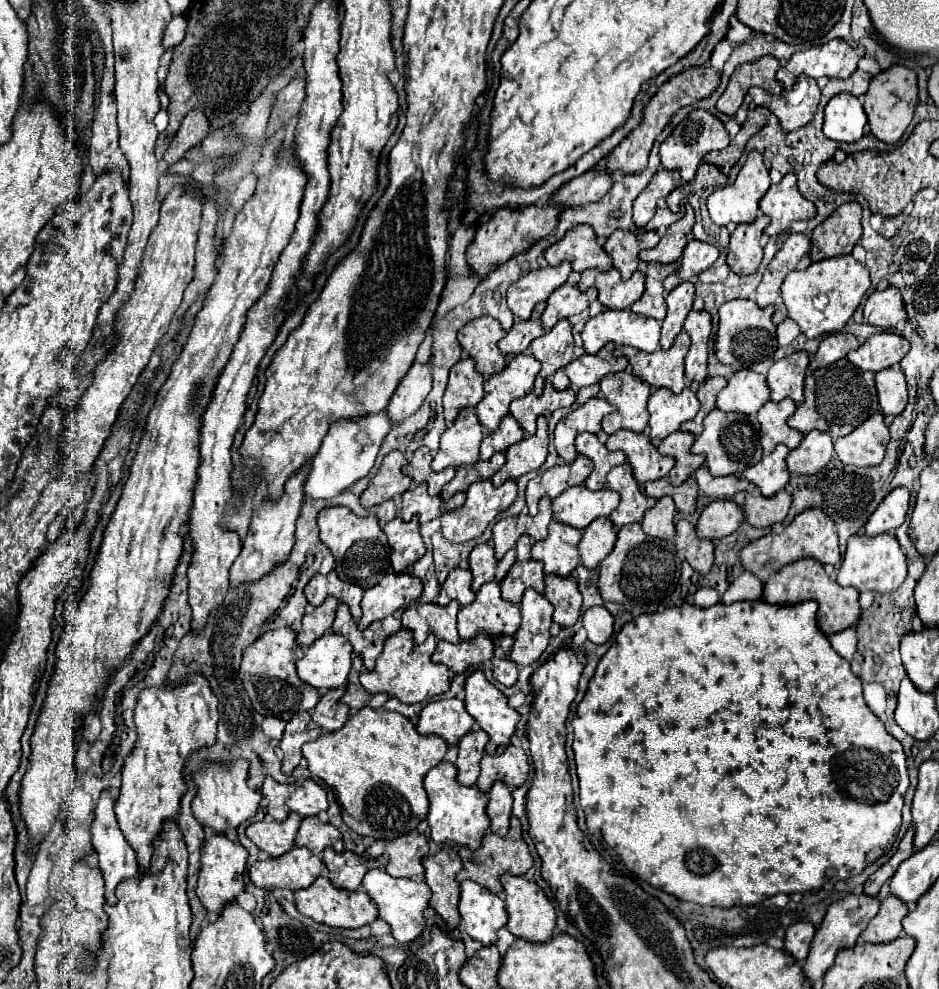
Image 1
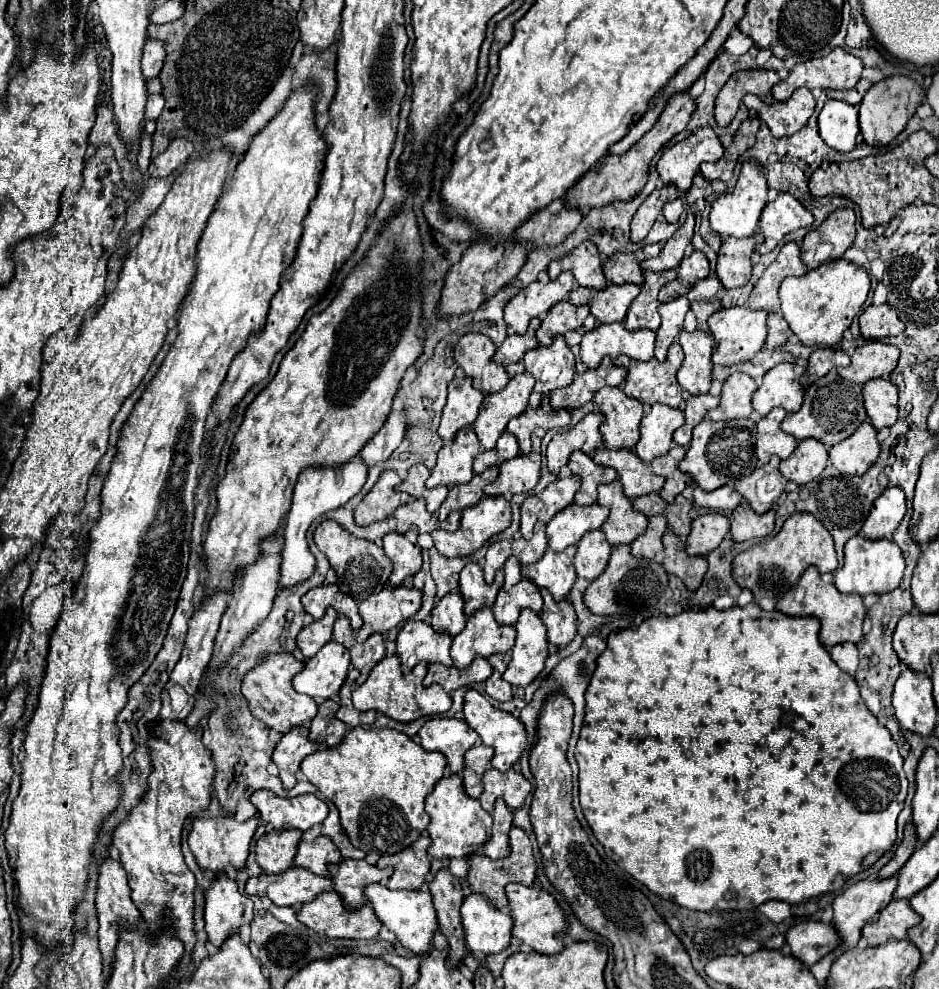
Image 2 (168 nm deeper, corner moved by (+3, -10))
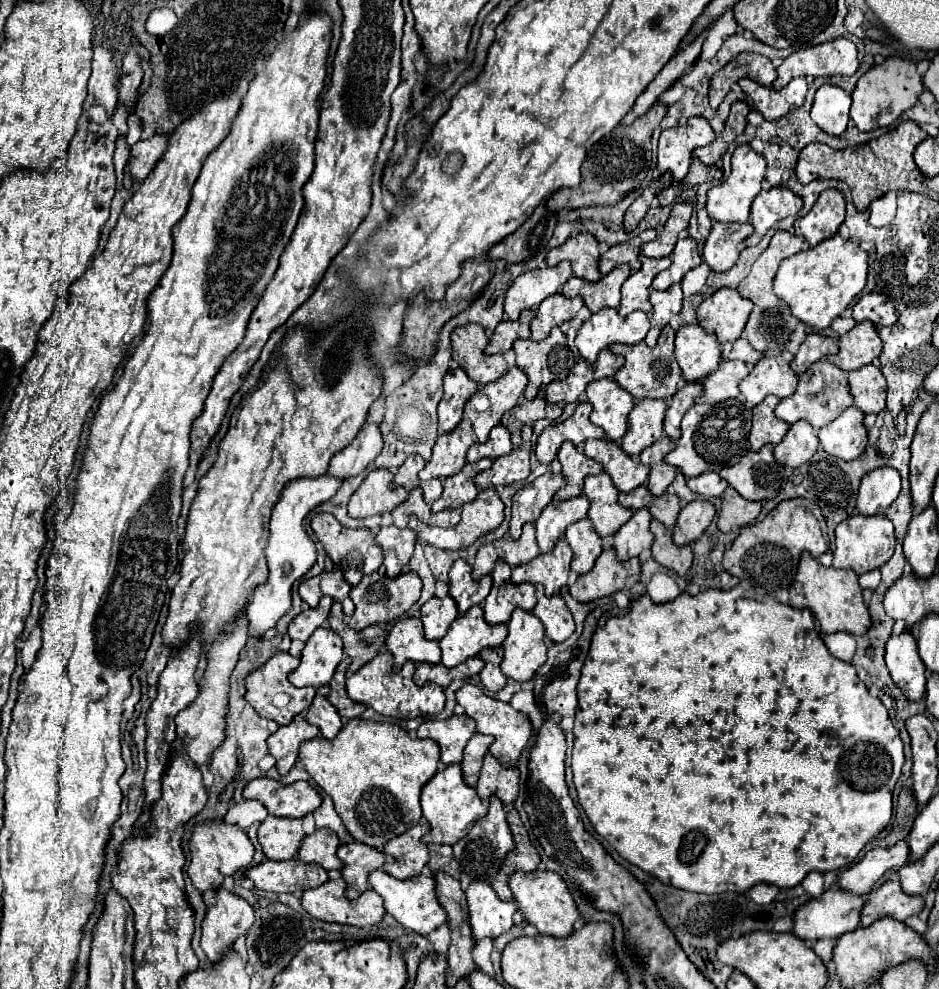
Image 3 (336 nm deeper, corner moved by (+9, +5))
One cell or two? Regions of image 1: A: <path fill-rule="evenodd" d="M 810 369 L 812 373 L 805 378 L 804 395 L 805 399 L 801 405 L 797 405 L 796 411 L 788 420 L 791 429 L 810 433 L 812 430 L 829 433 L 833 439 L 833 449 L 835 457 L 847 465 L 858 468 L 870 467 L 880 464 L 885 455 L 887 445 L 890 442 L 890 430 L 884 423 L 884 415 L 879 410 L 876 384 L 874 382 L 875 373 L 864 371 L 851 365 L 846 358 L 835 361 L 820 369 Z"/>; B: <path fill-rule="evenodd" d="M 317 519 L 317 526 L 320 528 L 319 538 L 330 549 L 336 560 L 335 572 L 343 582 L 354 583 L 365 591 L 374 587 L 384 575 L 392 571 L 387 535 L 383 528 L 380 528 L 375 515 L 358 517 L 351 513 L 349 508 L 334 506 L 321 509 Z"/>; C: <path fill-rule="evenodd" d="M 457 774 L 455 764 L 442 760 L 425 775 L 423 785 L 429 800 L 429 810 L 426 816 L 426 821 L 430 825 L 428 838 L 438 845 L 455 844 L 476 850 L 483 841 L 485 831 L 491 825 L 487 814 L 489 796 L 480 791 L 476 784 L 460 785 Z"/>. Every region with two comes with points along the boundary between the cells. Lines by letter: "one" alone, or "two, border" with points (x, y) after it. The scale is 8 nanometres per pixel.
A: two, border (879, 411), (868, 416), (850, 432), (833, 440)
B: one
C: one

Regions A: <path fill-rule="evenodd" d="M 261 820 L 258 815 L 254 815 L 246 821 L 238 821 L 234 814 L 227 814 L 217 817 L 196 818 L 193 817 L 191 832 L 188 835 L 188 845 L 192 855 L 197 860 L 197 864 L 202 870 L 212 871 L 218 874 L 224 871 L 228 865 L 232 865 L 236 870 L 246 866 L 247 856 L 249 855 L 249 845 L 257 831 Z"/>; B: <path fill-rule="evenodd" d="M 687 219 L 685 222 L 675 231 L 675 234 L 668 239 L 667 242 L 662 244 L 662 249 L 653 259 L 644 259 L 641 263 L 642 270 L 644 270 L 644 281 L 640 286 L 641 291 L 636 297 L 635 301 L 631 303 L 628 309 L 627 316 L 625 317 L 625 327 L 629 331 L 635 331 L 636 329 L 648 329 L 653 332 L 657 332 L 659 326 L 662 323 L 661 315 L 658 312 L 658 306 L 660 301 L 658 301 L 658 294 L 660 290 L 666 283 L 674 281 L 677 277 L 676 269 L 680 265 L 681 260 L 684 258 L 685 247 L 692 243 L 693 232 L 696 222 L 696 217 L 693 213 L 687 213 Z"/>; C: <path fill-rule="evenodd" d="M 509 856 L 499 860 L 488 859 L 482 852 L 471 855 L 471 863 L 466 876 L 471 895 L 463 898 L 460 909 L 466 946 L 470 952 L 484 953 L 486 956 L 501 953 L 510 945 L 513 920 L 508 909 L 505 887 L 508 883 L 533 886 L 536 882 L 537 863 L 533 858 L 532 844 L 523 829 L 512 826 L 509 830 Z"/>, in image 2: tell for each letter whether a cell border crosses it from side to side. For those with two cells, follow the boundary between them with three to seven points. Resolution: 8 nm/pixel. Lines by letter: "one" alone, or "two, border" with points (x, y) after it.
A: one
B: two, border (644, 270), (660, 270), (675, 270)
C: two, border (471, 893), (480, 892), (499, 909), (506, 909)

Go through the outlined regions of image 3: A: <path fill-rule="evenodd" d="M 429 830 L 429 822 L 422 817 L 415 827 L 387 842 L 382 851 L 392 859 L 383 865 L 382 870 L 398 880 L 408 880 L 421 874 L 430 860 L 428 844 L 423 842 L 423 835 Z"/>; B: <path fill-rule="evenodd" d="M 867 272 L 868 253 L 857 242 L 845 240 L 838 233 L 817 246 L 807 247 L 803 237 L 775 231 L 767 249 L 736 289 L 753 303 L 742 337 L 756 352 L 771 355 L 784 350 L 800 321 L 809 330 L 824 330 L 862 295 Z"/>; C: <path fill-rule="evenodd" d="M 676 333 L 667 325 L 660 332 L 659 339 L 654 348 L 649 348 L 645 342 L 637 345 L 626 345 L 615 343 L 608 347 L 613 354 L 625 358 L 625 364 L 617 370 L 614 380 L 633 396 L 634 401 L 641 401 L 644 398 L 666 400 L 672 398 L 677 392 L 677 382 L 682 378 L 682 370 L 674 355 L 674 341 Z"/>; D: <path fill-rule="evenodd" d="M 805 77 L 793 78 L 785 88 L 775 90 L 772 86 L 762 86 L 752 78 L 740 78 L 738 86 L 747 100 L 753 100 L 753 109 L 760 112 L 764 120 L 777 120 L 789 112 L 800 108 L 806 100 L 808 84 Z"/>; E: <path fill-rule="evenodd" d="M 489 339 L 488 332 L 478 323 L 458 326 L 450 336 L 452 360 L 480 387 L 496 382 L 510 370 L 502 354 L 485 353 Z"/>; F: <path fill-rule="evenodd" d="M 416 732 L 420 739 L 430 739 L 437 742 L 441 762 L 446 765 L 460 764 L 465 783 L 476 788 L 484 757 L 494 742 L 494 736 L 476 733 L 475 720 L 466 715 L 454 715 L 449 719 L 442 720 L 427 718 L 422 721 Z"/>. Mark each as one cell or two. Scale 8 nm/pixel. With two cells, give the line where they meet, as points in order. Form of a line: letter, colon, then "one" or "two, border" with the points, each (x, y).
A: one
B: two, border (807, 247), (786, 257), (779, 264), (772, 286), (799, 321)
C: one
D: one
E: one
F: two, border (475, 732), (464, 745), (460, 763)

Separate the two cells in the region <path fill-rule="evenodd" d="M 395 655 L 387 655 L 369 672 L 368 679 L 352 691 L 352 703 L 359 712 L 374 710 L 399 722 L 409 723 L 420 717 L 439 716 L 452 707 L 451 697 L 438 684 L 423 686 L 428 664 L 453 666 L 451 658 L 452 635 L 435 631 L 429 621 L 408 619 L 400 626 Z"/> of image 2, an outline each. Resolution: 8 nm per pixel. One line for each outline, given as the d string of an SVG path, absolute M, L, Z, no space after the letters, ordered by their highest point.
M408 619L400 626L396 639L396 654L400 658L404 674L414 670L419 662L442 663L453 666L451 658L452 635L435 631L429 621Z
M387 655L369 672L368 679L352 691L352 703L359 712L374 710L399 722L409 723L420 717L439 716L452 707L451 697L438 684L423 686L428 670L427 662L419 662L414 670L407 674L402 671L399 656Z

